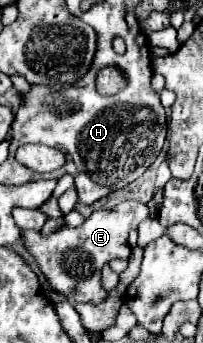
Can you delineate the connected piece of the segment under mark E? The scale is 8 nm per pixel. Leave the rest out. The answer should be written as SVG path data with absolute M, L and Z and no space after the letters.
M126 200L112 210L94 210L82 226L70 228L60 226L54 234L42 236L36 230L22 230L20 236L24 240L26 250L34 256L38 268L48 278L50 286L56 292L66 294L68 298L76 302L94 302L106 298L106 290L100 288L100 270L106 262L114 258L130 258L130 244L128 244L128 232L130 228L138 228L138 224L150 216L150 210L146 204L136 200Z

